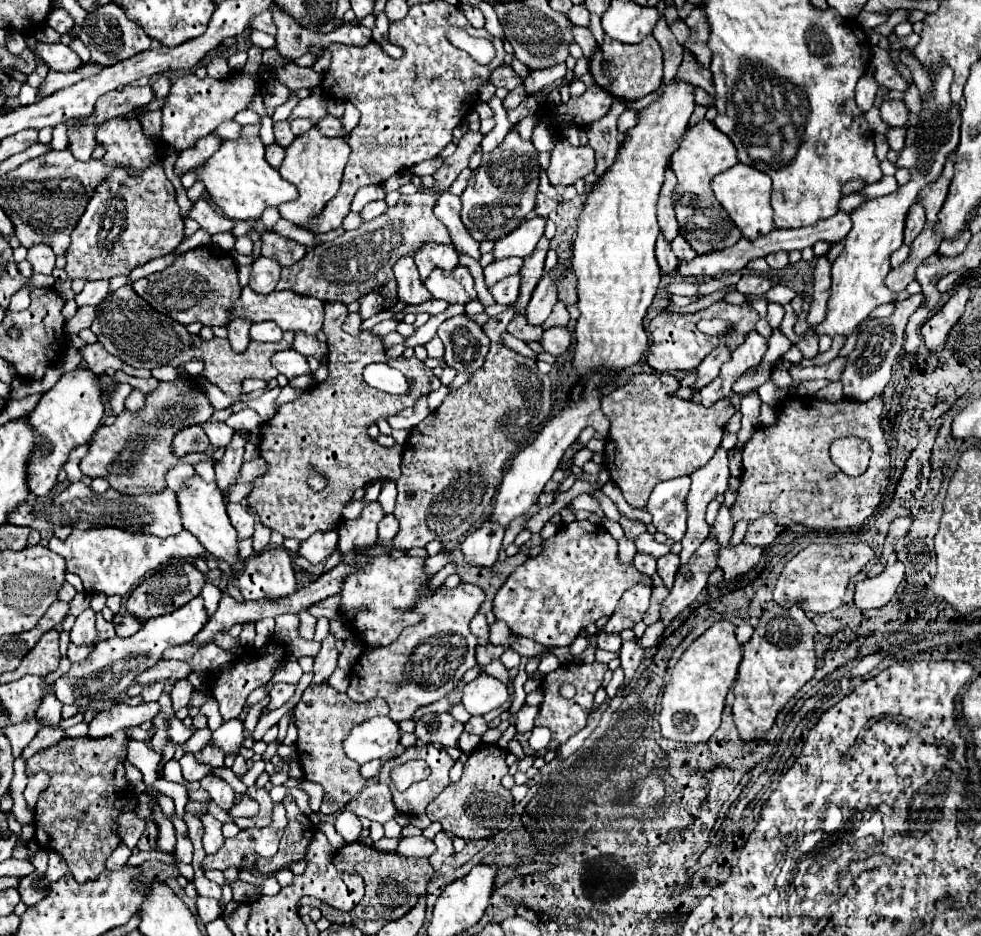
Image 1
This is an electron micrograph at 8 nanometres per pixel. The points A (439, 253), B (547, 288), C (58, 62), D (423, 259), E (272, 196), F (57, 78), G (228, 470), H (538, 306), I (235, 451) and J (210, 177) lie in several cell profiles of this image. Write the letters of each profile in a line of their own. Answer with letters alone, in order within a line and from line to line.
A D
B H
C
E J
F
G I

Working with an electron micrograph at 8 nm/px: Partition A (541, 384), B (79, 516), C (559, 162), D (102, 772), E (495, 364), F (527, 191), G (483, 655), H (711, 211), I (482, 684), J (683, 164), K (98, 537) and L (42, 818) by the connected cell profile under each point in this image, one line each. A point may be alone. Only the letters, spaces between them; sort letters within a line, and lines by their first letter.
A E
B
C
D L
F
G
H J
I
K

